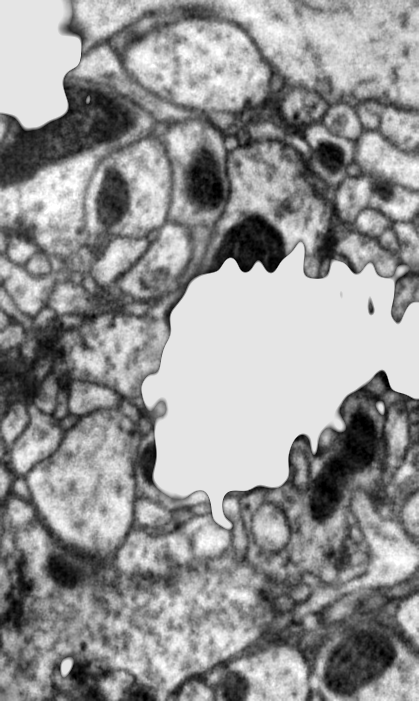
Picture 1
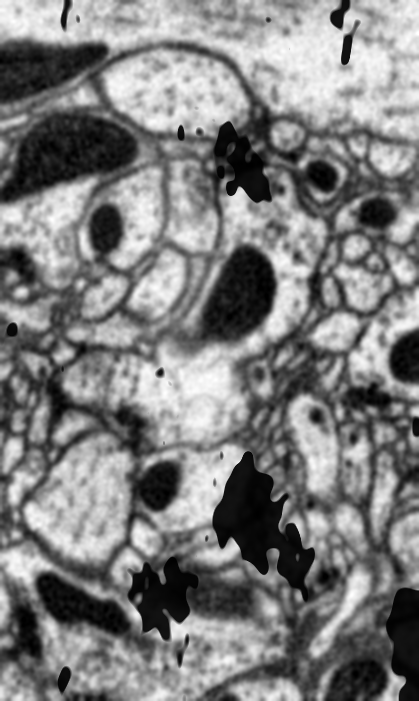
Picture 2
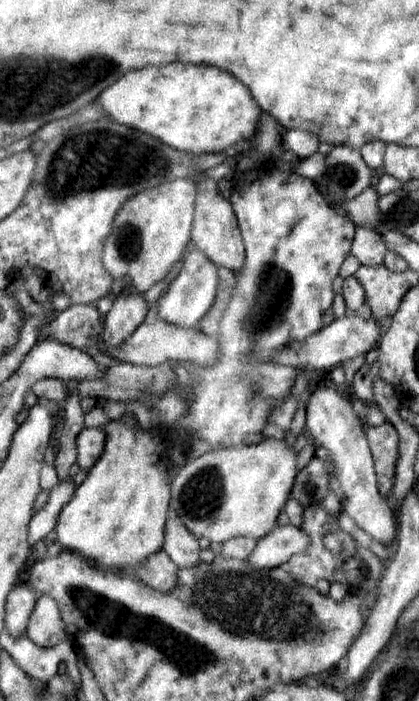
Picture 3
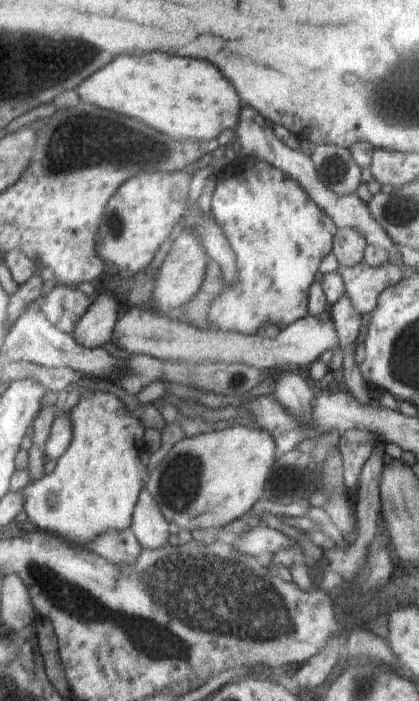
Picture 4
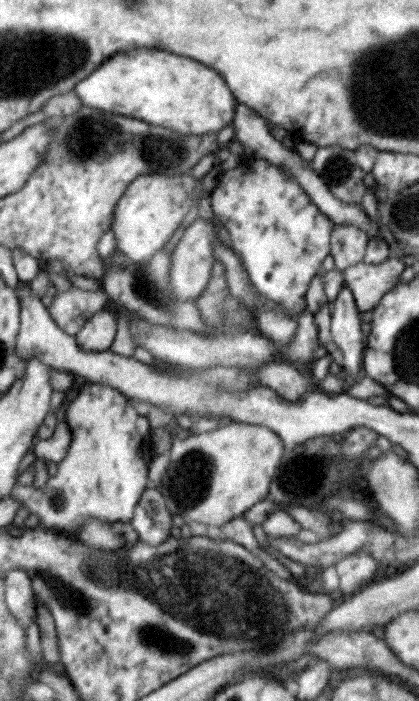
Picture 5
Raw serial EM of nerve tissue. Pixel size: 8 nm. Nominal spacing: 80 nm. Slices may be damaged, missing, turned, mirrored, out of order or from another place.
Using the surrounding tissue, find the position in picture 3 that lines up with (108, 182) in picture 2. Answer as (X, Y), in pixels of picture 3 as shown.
(124, 196)

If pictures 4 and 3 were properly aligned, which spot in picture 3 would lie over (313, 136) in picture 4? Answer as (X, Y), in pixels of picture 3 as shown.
(327, 140)

